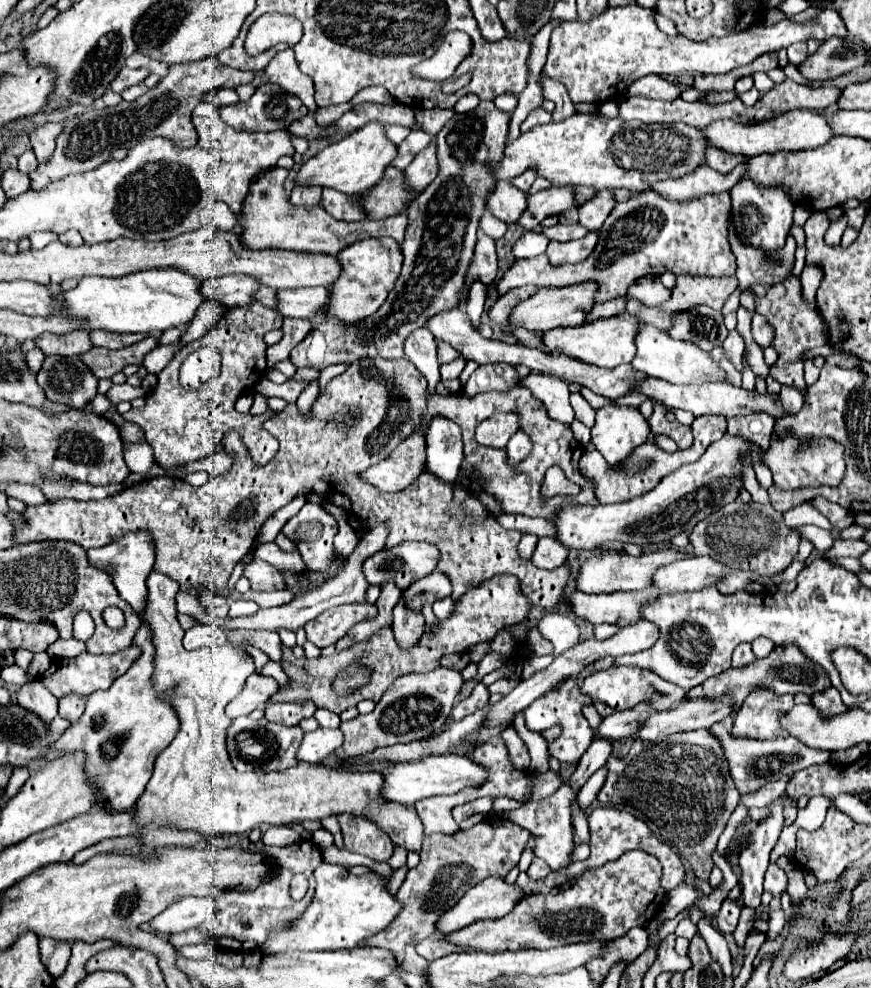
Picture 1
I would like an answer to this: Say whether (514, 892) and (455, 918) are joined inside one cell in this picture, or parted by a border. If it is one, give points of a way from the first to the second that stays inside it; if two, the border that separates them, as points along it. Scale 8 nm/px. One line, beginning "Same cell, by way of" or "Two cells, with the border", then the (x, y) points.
Same cell, by way of (485, 904)

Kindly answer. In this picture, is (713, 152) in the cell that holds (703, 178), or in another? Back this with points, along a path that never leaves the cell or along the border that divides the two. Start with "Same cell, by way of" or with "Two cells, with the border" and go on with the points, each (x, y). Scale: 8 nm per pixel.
Two cells, with the border (705, 164), (722, 173), (729, 173), (734, 167), (741, 164), (744, 165)

